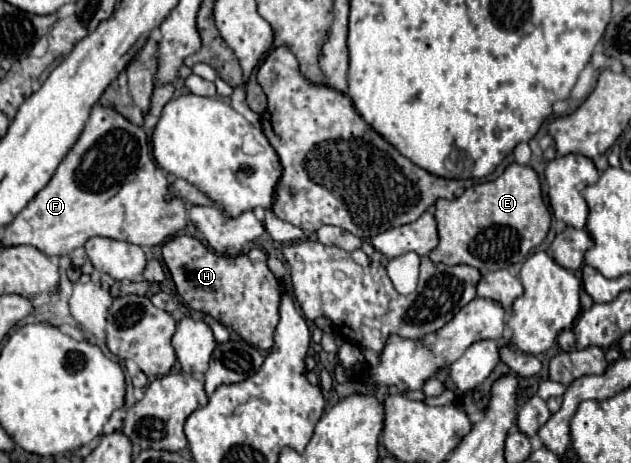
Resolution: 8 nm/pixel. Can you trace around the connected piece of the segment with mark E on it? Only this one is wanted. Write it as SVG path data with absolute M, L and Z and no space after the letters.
M511 163L495 181L469 187L461 197L435 203L439 245L429 253L433 263L471 265L483 275L523 261L549 233L551 213L541 197L539 177L529 165Z

